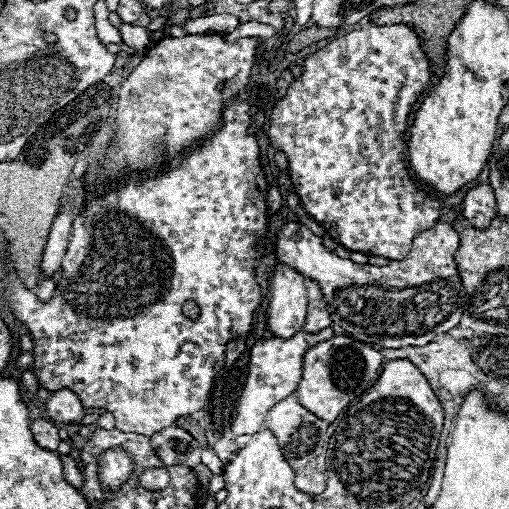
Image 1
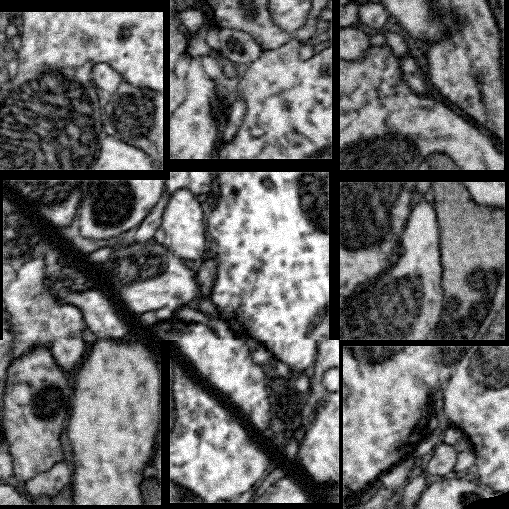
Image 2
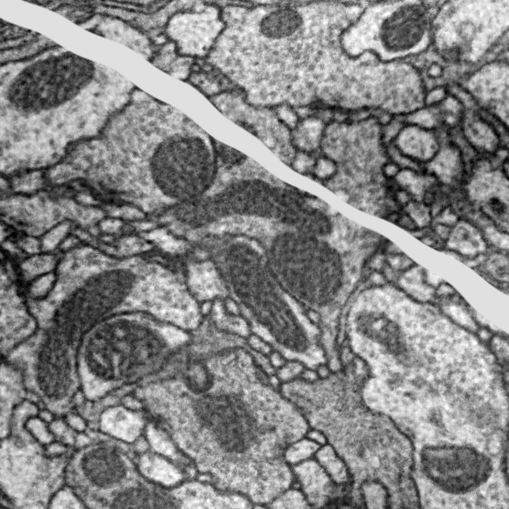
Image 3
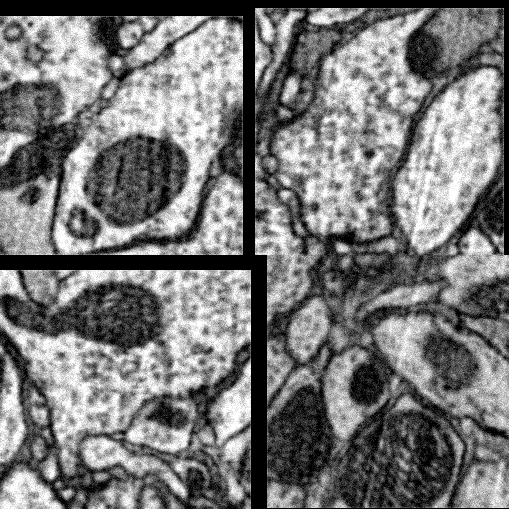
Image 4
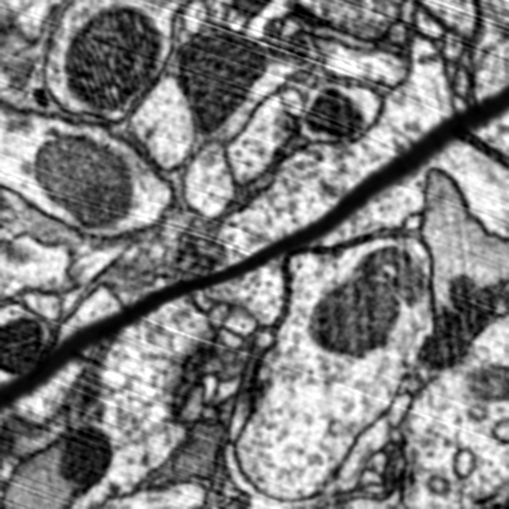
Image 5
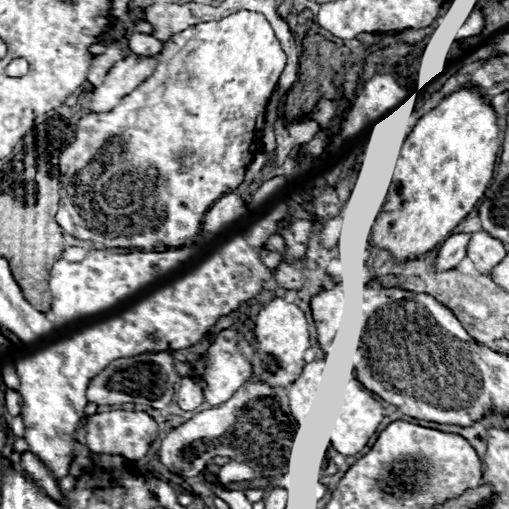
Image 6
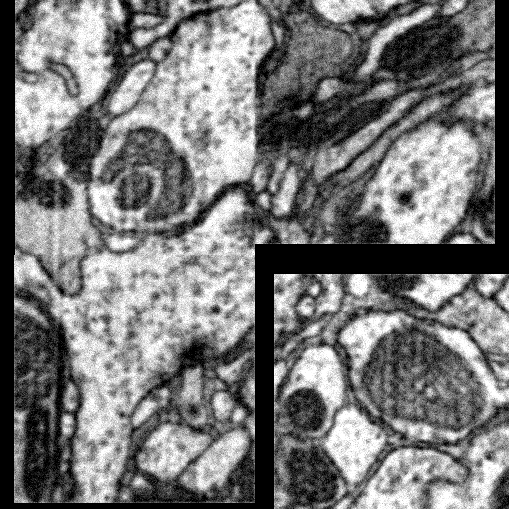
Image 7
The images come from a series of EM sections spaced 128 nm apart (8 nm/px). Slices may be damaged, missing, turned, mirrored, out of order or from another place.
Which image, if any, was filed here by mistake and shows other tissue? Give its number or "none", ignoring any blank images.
3

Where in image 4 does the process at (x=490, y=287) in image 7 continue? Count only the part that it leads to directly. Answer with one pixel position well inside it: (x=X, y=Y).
(x=407, y=295)

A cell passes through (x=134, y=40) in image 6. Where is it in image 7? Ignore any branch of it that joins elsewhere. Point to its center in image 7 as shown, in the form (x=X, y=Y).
(x=159, y=50)

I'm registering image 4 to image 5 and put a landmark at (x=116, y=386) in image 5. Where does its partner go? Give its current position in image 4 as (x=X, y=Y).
(x=388, y=122)

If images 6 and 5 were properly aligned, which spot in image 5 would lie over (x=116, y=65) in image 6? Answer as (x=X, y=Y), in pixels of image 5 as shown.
(x=393, y=427)

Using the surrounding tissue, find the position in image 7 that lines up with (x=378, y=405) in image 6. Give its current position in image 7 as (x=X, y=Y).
(x=387, y=427)

